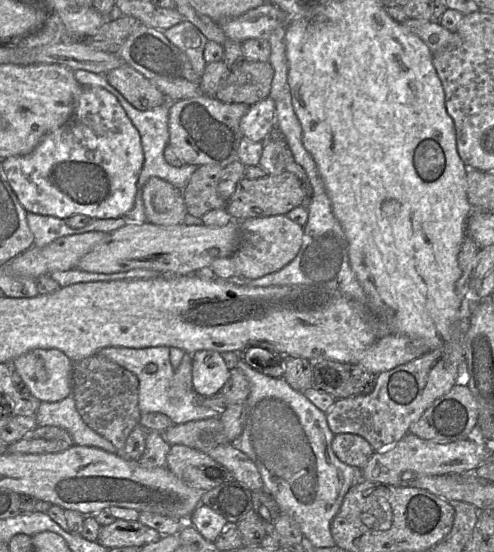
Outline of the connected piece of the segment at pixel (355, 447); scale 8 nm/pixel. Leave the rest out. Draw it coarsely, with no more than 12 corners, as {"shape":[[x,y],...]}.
{"shape":[[335,435],[332,450],[361,469],[375,452],[361,436]]}

